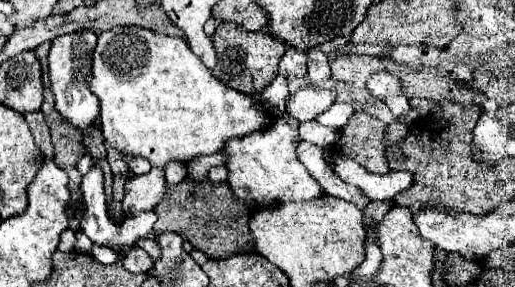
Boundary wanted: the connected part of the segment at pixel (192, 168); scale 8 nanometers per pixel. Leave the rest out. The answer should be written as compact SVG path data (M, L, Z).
M211 154L211 156L199 156L195 160L191 160L187 164L187 176L191 180L205 180L207 178L207 172L211 166L217 166L217 164L223 164L225 162L225 156L223 154Z

